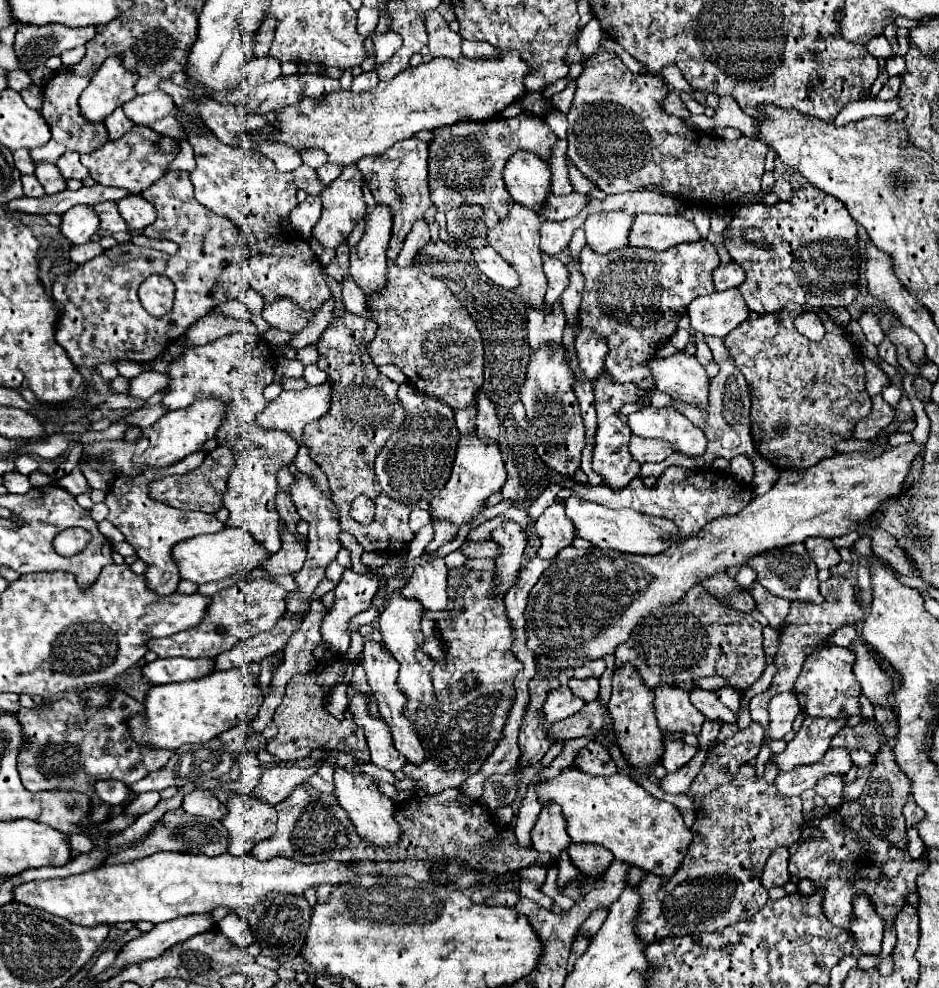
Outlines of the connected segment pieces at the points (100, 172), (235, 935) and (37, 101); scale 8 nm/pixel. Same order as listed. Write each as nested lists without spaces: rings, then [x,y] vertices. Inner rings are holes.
[[[135,126],[119,140],[109,140],[105,146],[91,154],[83,154],[81,162],[89,170],[89,176],[103,186],[125,188],[133,194],[143,192],[151,184],[155,184],[163,174],[167,164],[177,156],[177,144],[167,136],[151,132],[147,126]]]
[[[229,912],[217,926],[235,944],[249,944],[249,946],[253,944],[253,934],[251,934],[247,922],[241,916],[237,916],[235,912]]]
[[[33,84],[28,89],[21,91],[20,94],[21,94],[24,102],[30,108],[39,110],[39,108],[41,108],[41,106],[43,106],[42,90],[39,89],[36,84]]]

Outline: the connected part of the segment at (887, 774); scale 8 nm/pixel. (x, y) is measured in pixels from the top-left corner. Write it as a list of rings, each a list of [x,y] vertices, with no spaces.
[[[883,742],[881,748],[875,754],[875,766],[871,768],[871,774],[867,778],[867,786],[859,796],[861,814],[865,816],[865,824],[873,834],[883,836],[883,840],[889,840],[889,844],[895,844],[897,848],[905,848],[905,818],[901,814],[907,798],[911,796],[911,782],[901,772],[901,768],[895,762],[893,748],[889,742]]]

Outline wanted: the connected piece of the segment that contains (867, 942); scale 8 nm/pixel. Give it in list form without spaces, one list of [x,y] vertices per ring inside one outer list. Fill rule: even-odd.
[[[857,896],[853,900],[853,914],[855,920],[851,924],[851,934],[855,938],[857,948],[863,954],[881,954],[881,940],[883,940],[883,920],[873,912],[873,904],[869,902],[869,896]]]

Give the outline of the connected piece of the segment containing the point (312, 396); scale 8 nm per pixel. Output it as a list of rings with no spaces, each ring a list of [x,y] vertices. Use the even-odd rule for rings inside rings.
[[[329,382],[307,386],[301,392],[283,390],[273,402],[269,402],[267,410],[257,416],[257,424],[263,428],[277,428],[281,432],[287,432],[301,446],[303,428],[329,412],[329,396]]]

